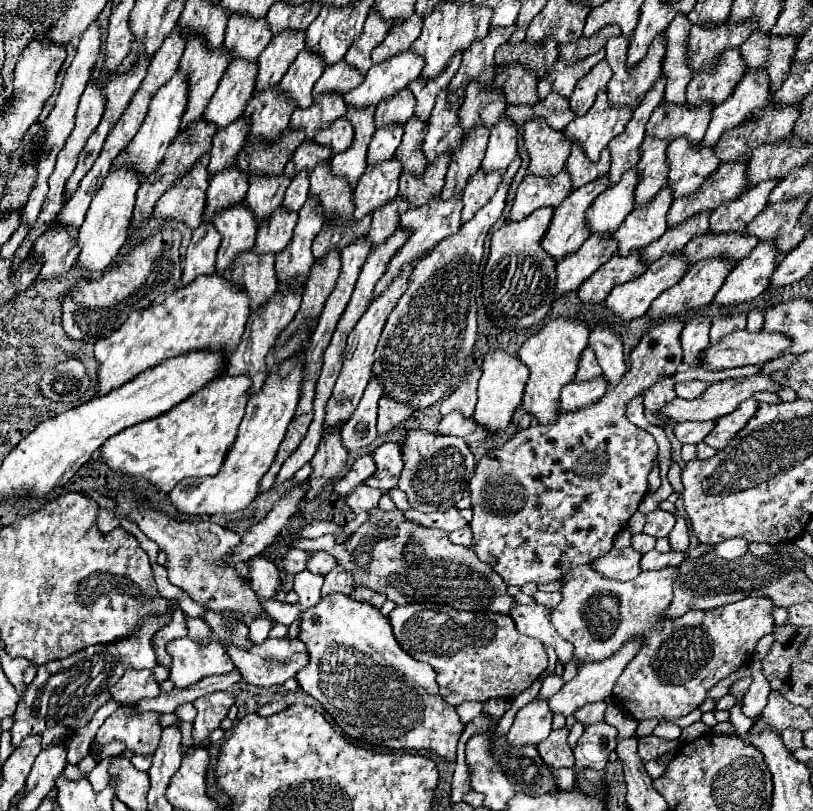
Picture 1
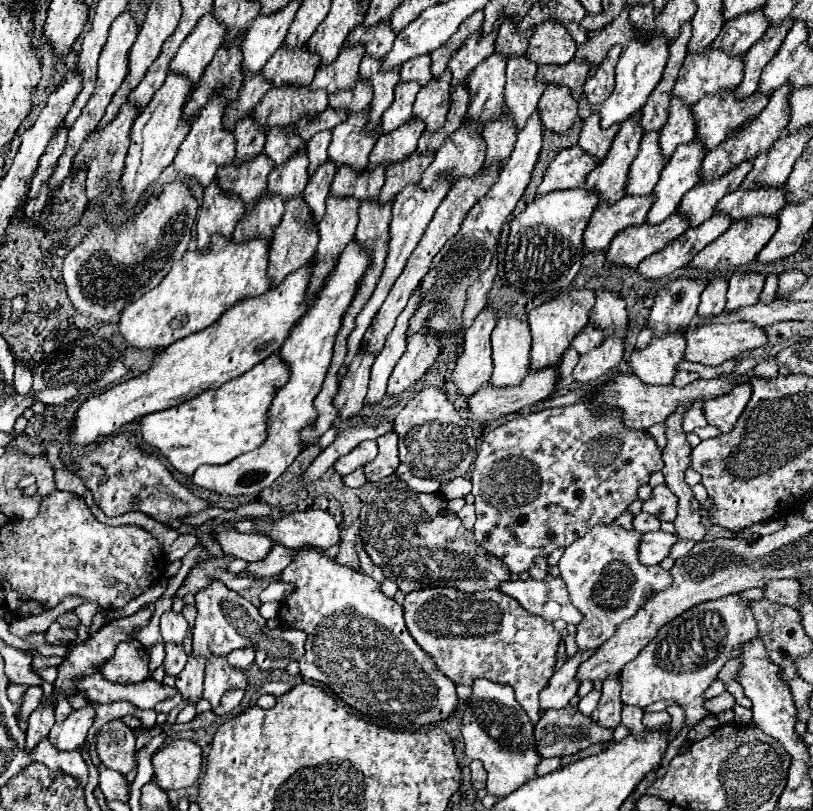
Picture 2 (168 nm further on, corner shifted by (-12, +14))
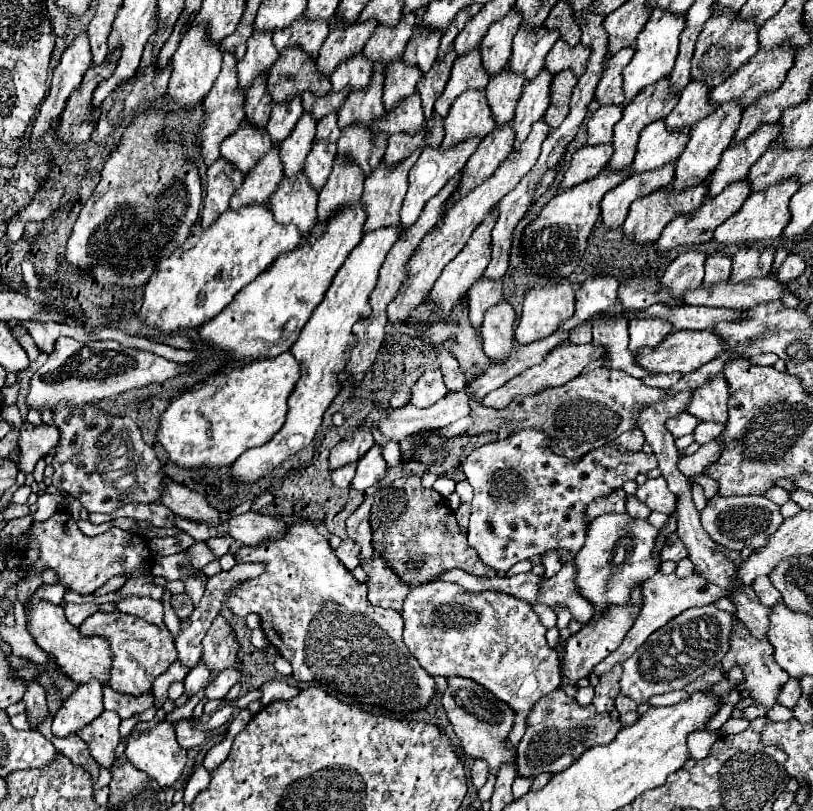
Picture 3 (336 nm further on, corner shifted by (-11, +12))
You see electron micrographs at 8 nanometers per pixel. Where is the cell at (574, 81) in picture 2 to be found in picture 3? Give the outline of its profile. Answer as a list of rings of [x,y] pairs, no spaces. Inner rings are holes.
[[[558,39],[554,43],[554,47],[550,49],[550,53],[546,55],[544,61],[544,69],[552,75],[560,73],[562,69],[570,69],[574,71],[576,77],[582,77],[586,71],[586,63],[588,63],[588,55],[590,49],[584,45],[576,45],[576,47],[568,47],[562,39]]]

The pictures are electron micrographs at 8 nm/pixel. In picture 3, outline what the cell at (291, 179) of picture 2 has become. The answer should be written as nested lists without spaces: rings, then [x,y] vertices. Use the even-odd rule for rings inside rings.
[[[304,113],[300,117],[300,123],[296,125],[296,131],[292,131],[292,135],[280,145],[280,159],[284,165],[284,175],[288,179],[296,177],[298,171],[304,169],[304,161],[314,143],[314,131],[316,121]]]

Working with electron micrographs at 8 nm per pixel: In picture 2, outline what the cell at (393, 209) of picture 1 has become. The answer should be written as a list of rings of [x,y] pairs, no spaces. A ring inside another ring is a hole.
[[[413,153],[413,157],[407,157],[407,161],[397,161],[397,165],[387,165],[385,169],[385,185],[381,187],[379,201],[393,199],[403,187],[421,181],[421,173],[427,167],[427,157],[421,153]]]

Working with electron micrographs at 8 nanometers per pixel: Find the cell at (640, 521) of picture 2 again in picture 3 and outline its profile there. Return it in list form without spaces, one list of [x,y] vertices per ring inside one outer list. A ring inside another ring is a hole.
[[[634,497],[634,499],[628,499],[628,501],[626,501],[626,513],[628,513],[630,517],[634,517],[634,519],[648,519],[650,509],[644,507],[644,505]]]

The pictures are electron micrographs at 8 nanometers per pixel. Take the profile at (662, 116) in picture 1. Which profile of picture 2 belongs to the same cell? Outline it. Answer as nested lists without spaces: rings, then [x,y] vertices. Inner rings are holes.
[[[707,45],[701,53],[687,53],[685,63],[679,71],[673,95],[683,99],[685,105],[695,105],[701,97],[725,89],[735,89],[741,83],[741,65],[745,57],[729,57],[729,53],[717,53],[713,45]]]

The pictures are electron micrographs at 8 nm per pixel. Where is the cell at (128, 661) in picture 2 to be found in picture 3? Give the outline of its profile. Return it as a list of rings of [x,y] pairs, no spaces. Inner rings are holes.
[[[32,597],[30,607],[32,607],[32,613],[28,615],[28,631],[32,633],[36,645],[42,651],[54,655],[58,667],[64,673],[68,673],[68,677],[72,677],[76,683],[88,683],[92,679],[98,679],[102,685],[106,685],[110,679],[112,661],[114,661],[108,639],[98,635],[90,635],[90,637],[82,635],[78,627],[68,623],[64,609],[60,605],[52,605],[48,601],[40,601]]]

